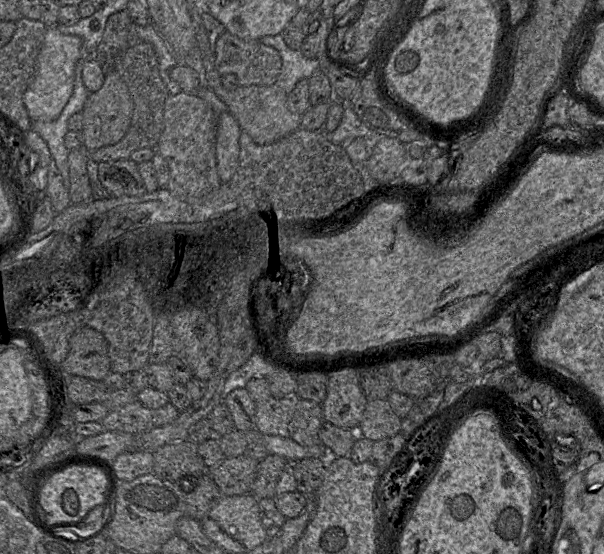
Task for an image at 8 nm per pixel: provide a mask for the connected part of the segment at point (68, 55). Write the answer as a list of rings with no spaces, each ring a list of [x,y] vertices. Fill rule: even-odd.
[[[56,26],[48,27],[39,51],[34,74],[23,95],[23,103],[32,121],[55,120],[73,93],[77,63],[83,58],[83,41],[79,36],[61,33]]]

